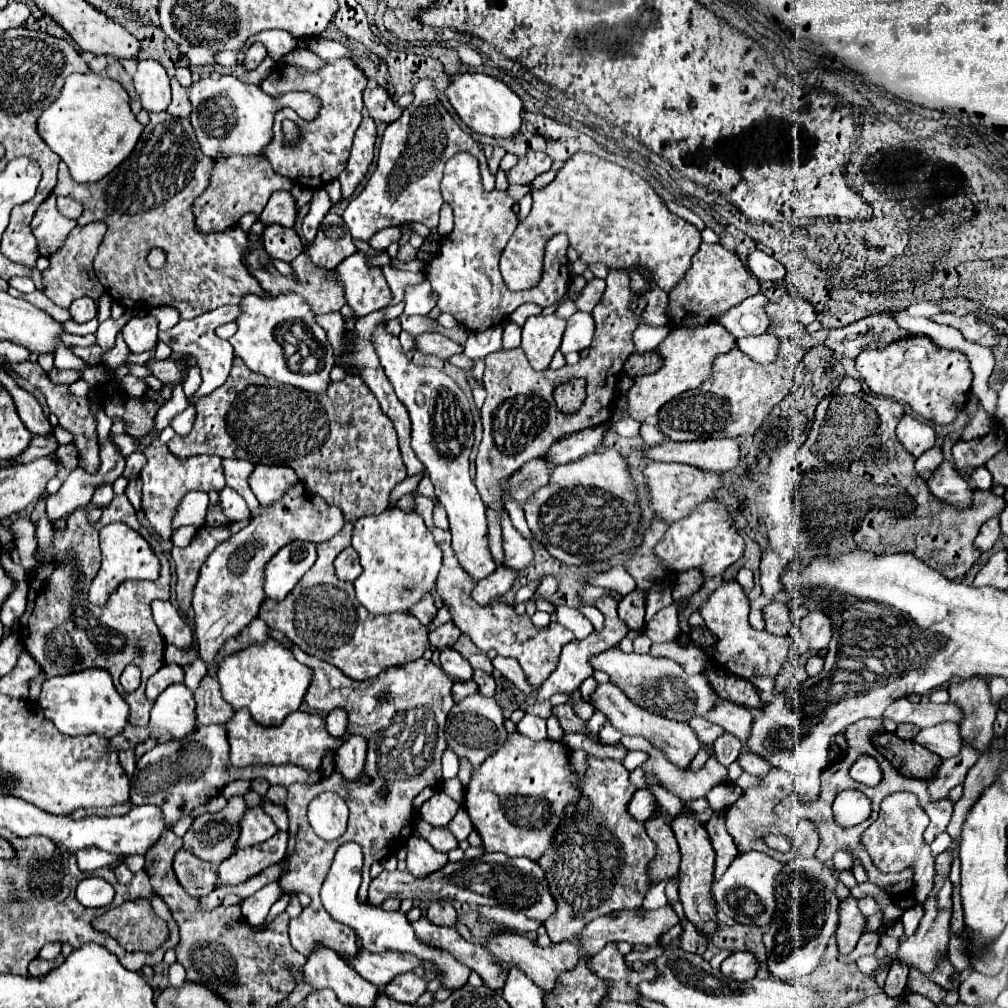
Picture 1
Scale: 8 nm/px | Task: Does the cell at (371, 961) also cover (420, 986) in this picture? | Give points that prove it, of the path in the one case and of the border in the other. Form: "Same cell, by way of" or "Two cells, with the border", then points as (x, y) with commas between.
Two cells, with the border (382, 990), (383, 987), (386, 987), (392, 980), (394, 980), (394, 978), (396, 978), (396, 976), (399, 976), (400, 974), (406, 972), (413, 972)

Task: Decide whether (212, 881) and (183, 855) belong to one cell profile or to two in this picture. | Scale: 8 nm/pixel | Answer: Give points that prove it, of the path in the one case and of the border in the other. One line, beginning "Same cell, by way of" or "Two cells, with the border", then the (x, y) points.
Same cell, by way of (205, 883)

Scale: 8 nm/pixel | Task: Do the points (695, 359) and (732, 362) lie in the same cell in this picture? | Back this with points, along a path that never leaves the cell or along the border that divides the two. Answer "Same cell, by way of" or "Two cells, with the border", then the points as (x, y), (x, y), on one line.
Two cells, with the border (658, 415), (662, 406), (671, 402), (680, 394), (702, 386), (711, 376), (715, 359), (719, 355), (724, 355), (738, 349)

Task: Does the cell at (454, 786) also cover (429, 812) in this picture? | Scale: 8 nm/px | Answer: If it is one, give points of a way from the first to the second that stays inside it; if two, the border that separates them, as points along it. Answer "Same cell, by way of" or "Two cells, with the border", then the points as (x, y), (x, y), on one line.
Two cells, with the border (439, 787), (448, 796), (450, 796), (452, 800), (455, 800), (459, 805)

